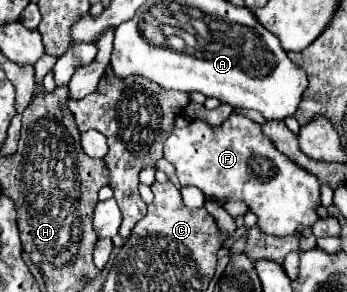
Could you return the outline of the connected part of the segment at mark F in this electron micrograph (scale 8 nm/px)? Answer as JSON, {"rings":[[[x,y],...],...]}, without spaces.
{"rings":[[[232,114],[220,126],[210,126],[206,120],[190,120],[184,128],[174,126],[164,142],[164,158],[176,168],[182,186],[196,186],[208,198],[244,200],[258,216],[258,228],[264,234],[286,236],[318,220],[318,182],[296,162],[278,152],[260,130],[260,124],[244,114]]]}

